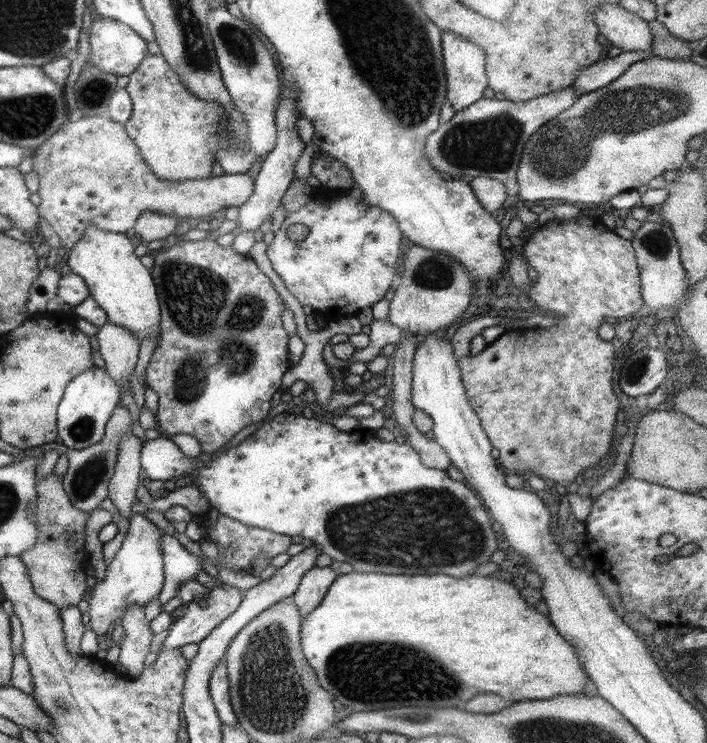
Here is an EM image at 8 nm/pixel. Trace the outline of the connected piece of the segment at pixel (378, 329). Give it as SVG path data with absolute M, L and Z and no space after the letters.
M373 320L370 327L372 332L370 332L370 344L362 350L356 350L354 358L358 362L370 362L382 354L382 349L388 344L398 344L400 338L402 338L403 330L392 325L387 320Z

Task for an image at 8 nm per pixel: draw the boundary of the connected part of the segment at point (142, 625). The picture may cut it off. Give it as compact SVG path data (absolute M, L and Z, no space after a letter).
M128 605L121 616L126 635L122 638L117 662L127 668L125 676L129 678L138 678L144 672L144 662L150 654L150 641L154 633L149 627L144 608L144 605Z

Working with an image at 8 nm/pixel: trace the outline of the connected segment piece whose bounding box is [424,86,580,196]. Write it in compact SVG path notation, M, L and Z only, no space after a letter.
M573 86L524 102L484 96L472 106L456 112L450 122L439 125L426 137L425 157L442 178L471 181L476 177L488 177L502 182L508 196L518 196L517 170L527 141L540 127L568 110L578 96Z

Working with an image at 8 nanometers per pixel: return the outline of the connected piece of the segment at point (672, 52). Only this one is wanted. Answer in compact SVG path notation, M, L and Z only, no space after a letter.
M656 19L648 23L652 33L651 50L654 55L672 60L688 61L691 55L689 42L680 40L670 34L670 31Z

